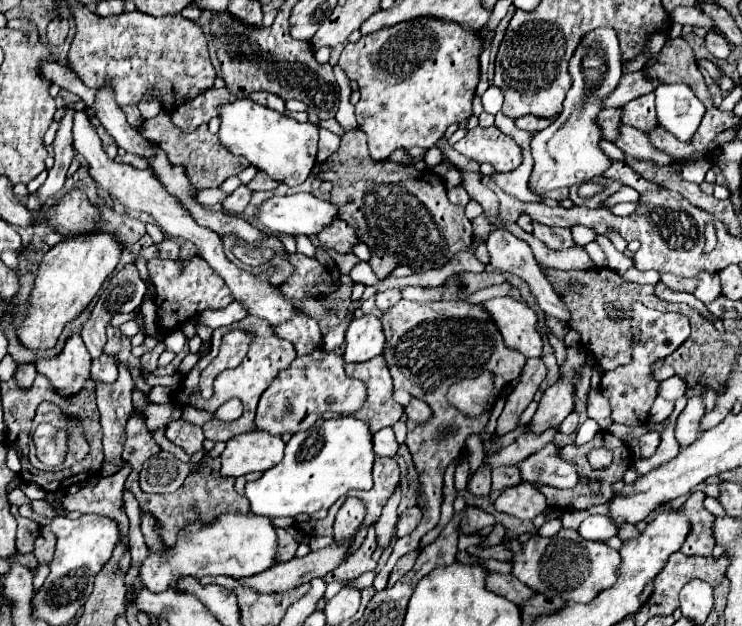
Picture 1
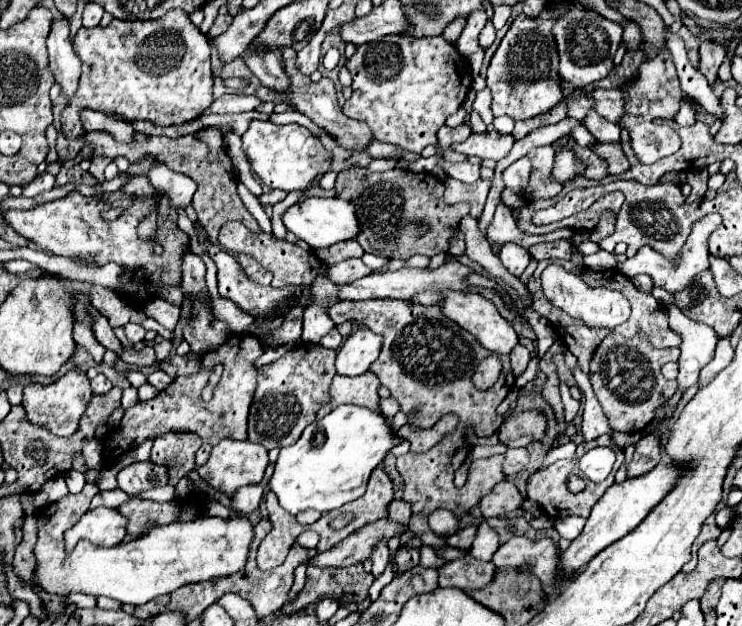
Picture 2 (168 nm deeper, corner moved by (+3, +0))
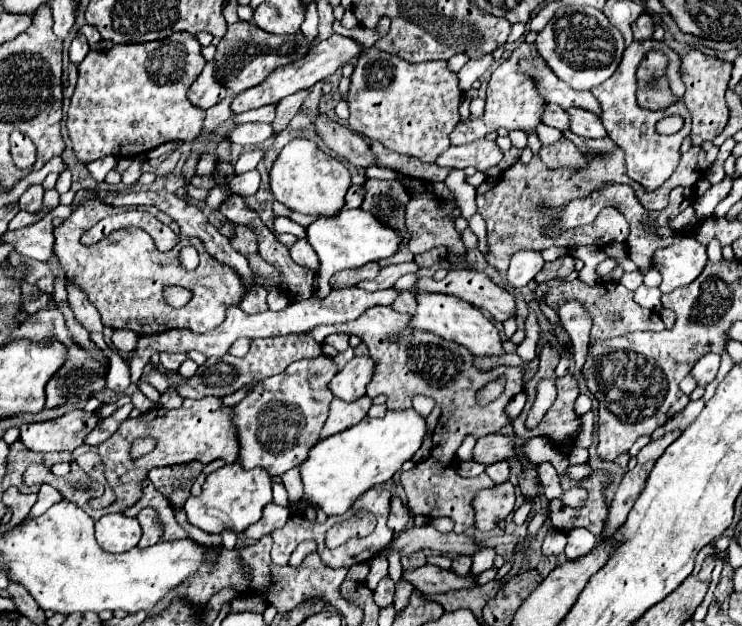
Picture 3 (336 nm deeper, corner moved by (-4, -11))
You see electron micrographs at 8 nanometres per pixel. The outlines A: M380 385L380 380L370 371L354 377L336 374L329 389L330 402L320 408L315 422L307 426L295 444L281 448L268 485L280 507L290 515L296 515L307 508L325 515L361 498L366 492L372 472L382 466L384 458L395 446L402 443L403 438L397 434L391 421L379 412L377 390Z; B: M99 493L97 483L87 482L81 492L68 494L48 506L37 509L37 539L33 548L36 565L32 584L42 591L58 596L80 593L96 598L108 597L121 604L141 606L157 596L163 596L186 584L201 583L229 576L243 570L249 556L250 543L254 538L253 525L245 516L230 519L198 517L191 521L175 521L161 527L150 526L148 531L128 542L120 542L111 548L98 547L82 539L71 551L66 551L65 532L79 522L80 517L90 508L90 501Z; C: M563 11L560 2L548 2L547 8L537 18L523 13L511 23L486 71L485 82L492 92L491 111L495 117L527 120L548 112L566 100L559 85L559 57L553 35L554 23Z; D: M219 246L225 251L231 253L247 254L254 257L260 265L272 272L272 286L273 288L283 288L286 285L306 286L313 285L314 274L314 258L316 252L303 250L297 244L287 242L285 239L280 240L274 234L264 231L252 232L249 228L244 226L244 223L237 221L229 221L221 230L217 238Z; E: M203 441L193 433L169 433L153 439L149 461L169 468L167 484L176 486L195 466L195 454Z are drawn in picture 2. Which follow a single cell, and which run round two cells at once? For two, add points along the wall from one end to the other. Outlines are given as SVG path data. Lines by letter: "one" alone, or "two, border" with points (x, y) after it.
A: two, border (378, 412), (370, 407), (341, 404), (317, 419)
B: one
C: one
D: one
E: one

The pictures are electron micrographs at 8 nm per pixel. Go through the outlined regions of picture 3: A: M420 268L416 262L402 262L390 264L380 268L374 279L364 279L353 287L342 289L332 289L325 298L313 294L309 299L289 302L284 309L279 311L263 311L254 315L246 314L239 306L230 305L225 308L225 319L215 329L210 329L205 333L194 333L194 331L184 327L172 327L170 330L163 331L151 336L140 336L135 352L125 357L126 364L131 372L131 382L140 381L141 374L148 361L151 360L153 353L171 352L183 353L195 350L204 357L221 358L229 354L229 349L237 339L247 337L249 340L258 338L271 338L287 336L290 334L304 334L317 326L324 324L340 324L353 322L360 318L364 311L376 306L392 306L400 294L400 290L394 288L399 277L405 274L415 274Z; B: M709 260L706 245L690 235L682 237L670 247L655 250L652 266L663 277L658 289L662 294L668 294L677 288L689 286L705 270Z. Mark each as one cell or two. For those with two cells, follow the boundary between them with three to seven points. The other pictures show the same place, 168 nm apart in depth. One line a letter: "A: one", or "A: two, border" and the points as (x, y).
A: two, border (356, 287), (370, 291), (393, 288)
B: one

